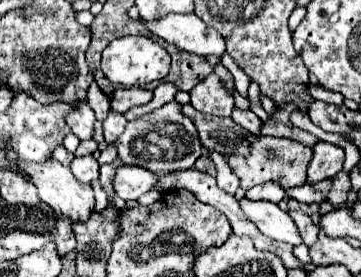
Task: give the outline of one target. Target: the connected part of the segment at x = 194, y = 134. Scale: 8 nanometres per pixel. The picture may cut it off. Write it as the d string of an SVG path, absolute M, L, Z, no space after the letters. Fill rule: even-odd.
M170 101L152 113L146 113L134 121L128 121L124 133L114 143L118 157L124 165L144 167L156 175L168 175L172 171L186 171L200 157L200 137L190 117L182 113L178 101Z

